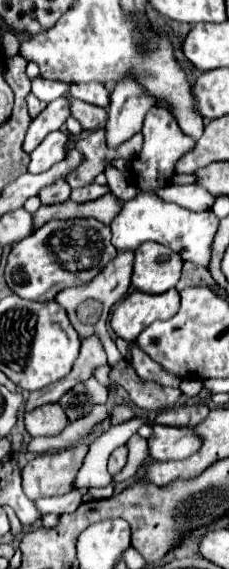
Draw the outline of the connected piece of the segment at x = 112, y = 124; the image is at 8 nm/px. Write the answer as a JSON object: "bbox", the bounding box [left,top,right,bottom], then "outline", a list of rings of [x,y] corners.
{"bbox":[105,77,155,149],"outline":[[[123,77],[113,87],[111,105],[109,105],[109,119],[105,125],[105,141],[109,149],[117,149],[133,135],[141,131],[145,113],[155,105],[153,97],[145,97],[141,93],[141,85],[133,81],[133,77]]]}

